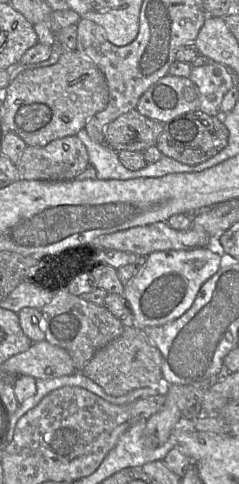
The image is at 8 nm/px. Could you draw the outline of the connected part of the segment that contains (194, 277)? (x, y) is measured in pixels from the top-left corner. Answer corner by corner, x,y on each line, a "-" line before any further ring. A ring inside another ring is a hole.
208,247
155,251
125,285
123,296
140,328
161,326
181,317
193,304
202,285
221,267
222,255

